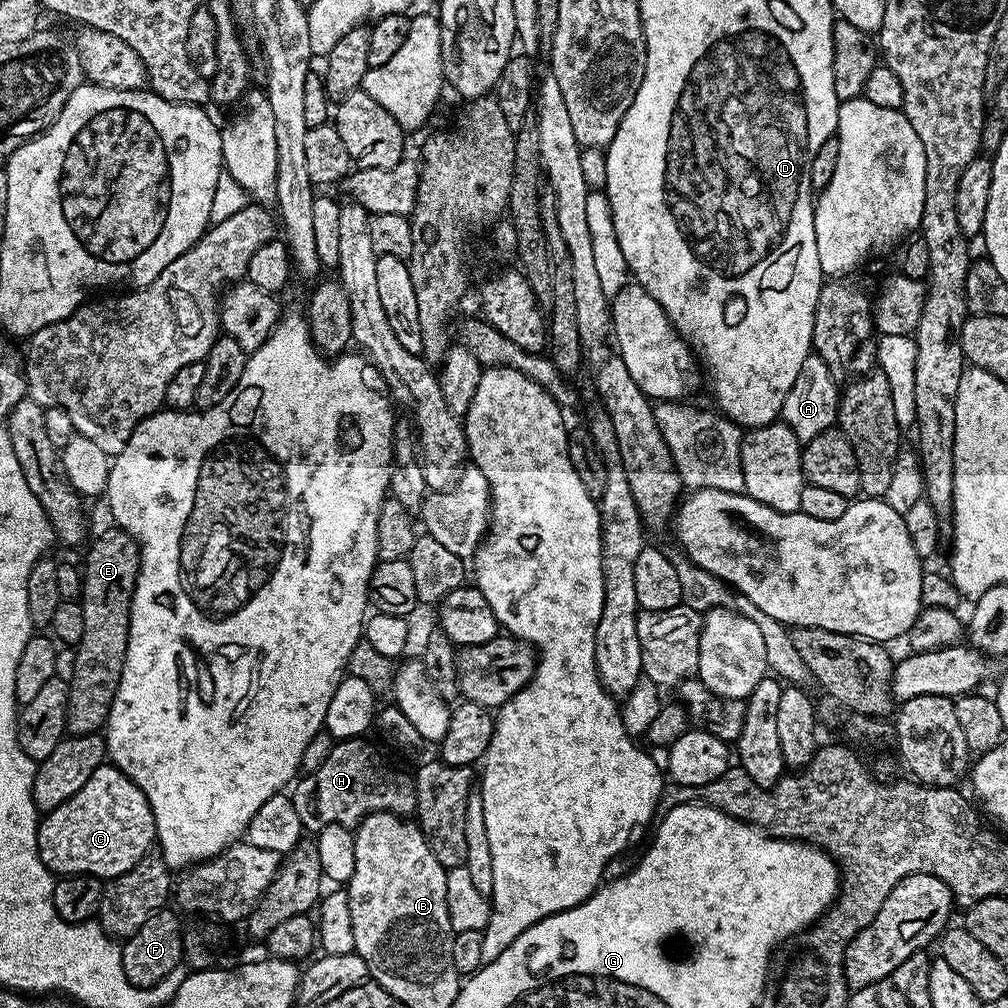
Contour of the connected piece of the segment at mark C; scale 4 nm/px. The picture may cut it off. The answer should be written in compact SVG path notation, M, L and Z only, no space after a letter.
M111 762L100 764L98 770L86 778L86 786L82 786L74 798L62 802L62 806L53 812L43 813L36 825L38 854L48 871L57 877L90 874L105 882L113 880L116 876L126 874L126 870L138 866L141 858L149 855L156 843L156 823L146 794L142 794L136 783Z

